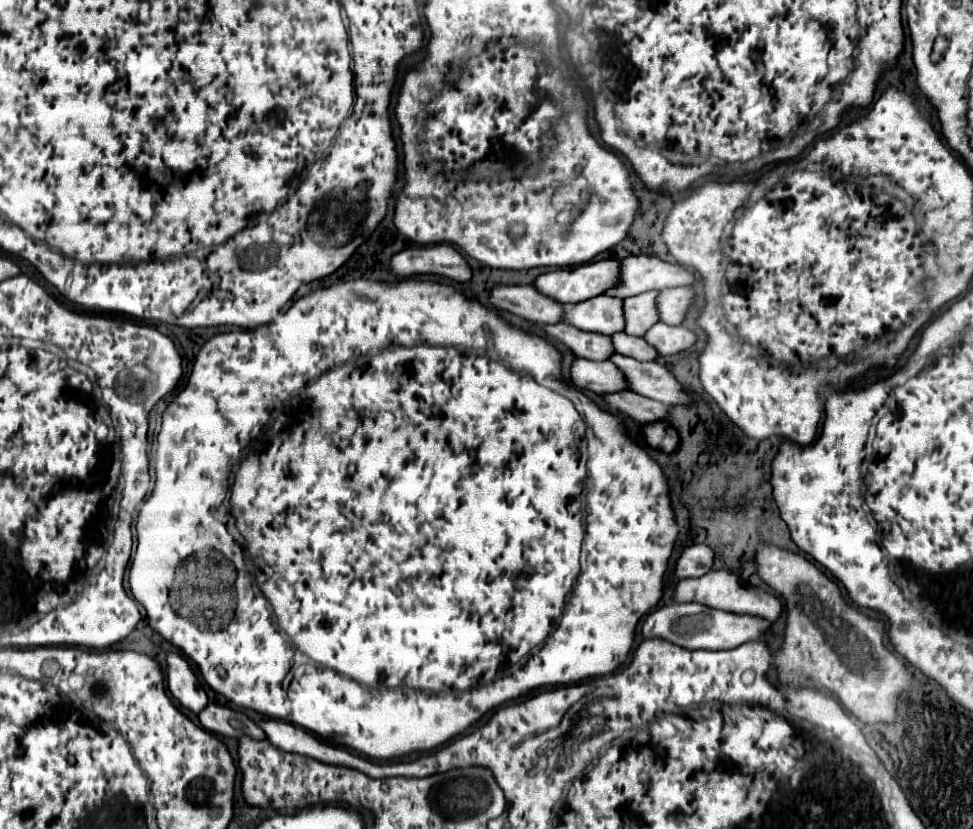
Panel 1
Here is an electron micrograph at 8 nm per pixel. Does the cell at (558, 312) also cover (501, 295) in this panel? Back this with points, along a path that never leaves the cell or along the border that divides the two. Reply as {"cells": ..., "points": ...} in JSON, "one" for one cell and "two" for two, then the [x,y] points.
{"cells":"one","points":[[551,308]]}

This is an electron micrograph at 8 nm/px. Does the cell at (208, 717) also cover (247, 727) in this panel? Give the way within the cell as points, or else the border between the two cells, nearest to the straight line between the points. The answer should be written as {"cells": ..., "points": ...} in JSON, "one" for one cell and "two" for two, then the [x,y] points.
{"cells":"one","points":[[208,719],[230,731]]}

